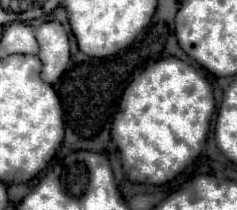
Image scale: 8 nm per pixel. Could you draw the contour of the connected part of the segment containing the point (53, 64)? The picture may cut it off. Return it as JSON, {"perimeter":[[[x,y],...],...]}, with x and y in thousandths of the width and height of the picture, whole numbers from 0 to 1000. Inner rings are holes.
{"perimeter":[[[203,100],[152,138],[152,186],[169,214],[177,376],[194,395],[236,395],[295,300],[287,157],[245,100]]]}

